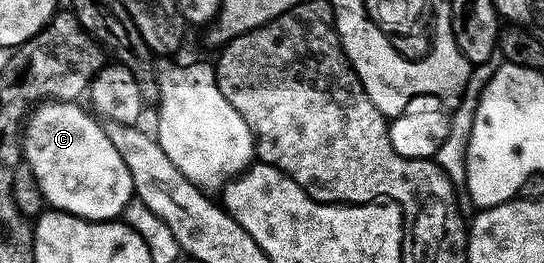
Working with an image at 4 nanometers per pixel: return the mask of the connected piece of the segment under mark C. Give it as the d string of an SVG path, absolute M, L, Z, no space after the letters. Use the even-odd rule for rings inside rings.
M76 100L39 103L22 126L22 158L51 209L91 222L110 222L119 219L134 198L130 168L118 156L118 148L110 144L103 125L96 123L78 103Z

